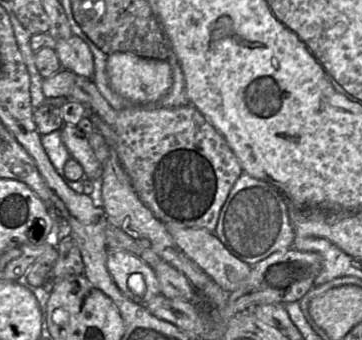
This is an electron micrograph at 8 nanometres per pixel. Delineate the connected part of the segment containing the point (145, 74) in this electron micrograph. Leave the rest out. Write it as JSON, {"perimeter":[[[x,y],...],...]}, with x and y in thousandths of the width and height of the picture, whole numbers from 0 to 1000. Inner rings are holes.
{"perimeter":[[[365,156],[298,159],[293,209],[309,268],[373,300],[431,297],[467,268],[478,244],[478,215],[464,176],[395,171]]]}

